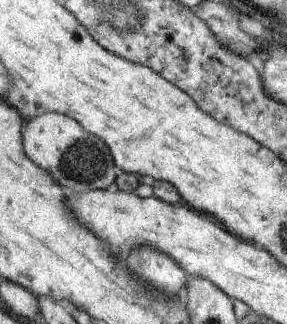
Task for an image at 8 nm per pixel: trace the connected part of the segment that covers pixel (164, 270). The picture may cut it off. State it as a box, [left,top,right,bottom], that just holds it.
[127,245,188,295]

